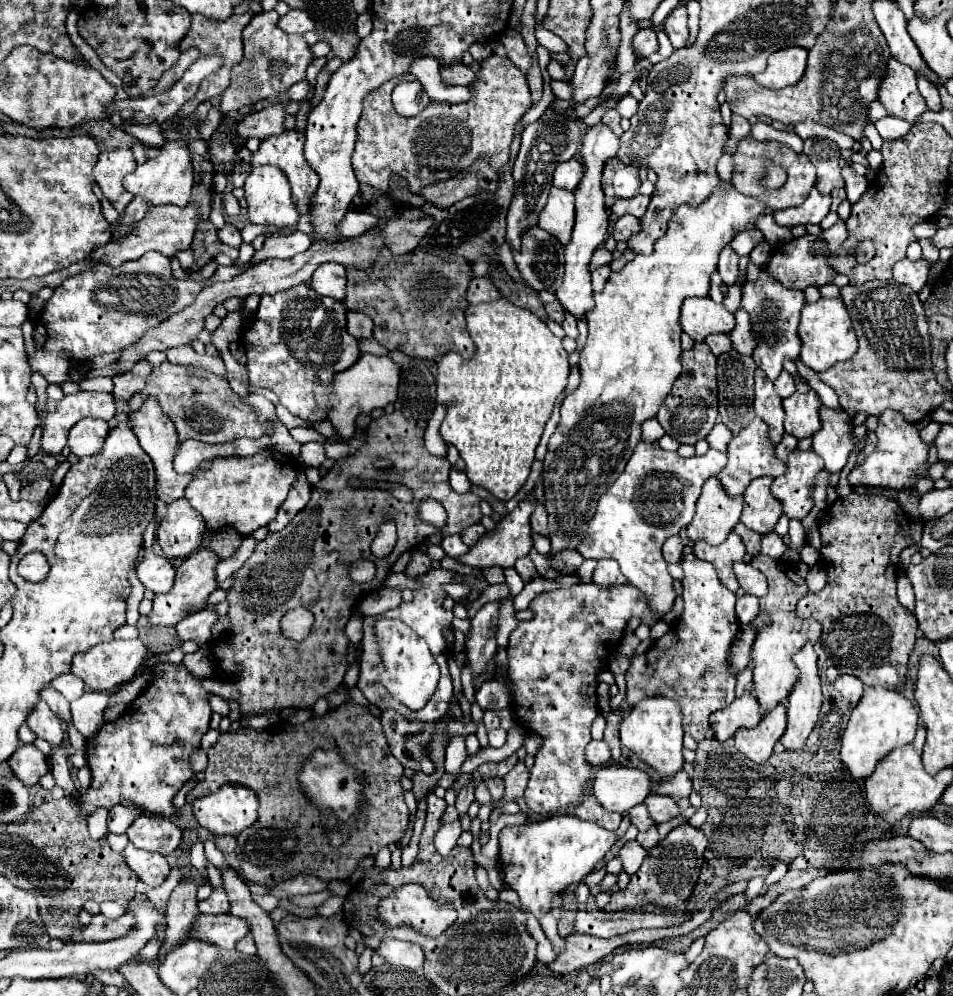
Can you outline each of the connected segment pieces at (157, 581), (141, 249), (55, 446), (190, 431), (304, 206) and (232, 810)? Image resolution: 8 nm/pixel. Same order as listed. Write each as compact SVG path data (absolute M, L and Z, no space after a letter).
M151 523L145 531L145 557L137 565L137 579L145 585L145 589L153 593L167 593L173 587L175 579L175 567L165 559L153 553L153 541L155 541L155 523Z
M193 201L187 203L185 207L177 207L177 205L151 207L149 215L145 215L145 219L141 221L141 231L137 231L137 235L129 235L129 239L125 239L121 243L113 243L113 239L111 239L105 247L99 247L99 251L93 251L91 255L97 255L97 259L101 259L101 263L109 263L109 265L135 261L149 251L159 251L167 257L173 257L177 251L191 247L199 217L201 217L201 209Z
M79 391L65 395L61 401L47 401L47 417L43 423L41 449L49 455L59 455L67 443L67 433L73 423L83 417L109 421L115 415L115 399L111 393Z
M163 361L149 373L145 389L133 395L133 399L129 401L131 411L141 407L145 395L155 395L159 399L163 411L173 419L179 439L197 439L203 443L227 443L239 437L259 439L265 437L267 431L275 429L273 421L259 423L255 409L243 403L241 397L233 393L233 389L223 377L217 377L203 369L201 375L191 375L187 367Z
M289 129L275 137L261 139L261 147L251 157L251 165L273 163L281 167L291 183L293 201L297 203L303 215L309 215L313 209L313 195L319 185L319 175L307 163L303 155L303 133Z
M223 785L219 791L193 801L197 823L213 835L237 837L257 821L257 809L257 795L243 785Z

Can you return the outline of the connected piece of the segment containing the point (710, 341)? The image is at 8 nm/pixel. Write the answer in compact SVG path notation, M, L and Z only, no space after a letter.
M725 333L707 335L707 337L705 337L705 343L711 347L711 351L713 351L715 355L721 355L721 353L725 353L725 351L729 351L729 349L731 349L729 335L725 335Z

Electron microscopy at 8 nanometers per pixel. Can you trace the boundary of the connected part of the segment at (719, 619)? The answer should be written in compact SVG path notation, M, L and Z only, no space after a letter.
M693 553L685 555L681 561L681 567L685 571L683 579L683 615L671 629L653 643L653 647L645 653L645 657L635 655L631 659L631 667L627 671L627 703L633 707L643 697L651 695L665 695L679 703L683 711L683 729L689 733L695 741L703 741L709 731L709 715L717 709L727 707L735 699L735 673L731 671L729 653L731 645L739 631L739 619L735 615L735 601L737 595L721 585L715 567L709 561L697 559Z

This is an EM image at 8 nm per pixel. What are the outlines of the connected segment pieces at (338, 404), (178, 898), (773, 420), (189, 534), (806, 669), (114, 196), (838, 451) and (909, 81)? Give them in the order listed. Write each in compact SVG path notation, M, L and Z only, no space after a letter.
M363 353L353 367L343 373L335 375L333 389L317 387L317 403L321 407L329 407L329 421L333 423L335 431L349 441L355 433L355 417L359 413L371 413L375 407L385 407L397 399L401 365L397 365L389 355L371 355Z
M183 879L171 893L167 903L167 929L165 943L161 947L159 959L163 959L169 951L173 951L181 939L189 933L195 919L199 915L197 909L197 885L189 879Z
M757 369L755 371L755 413L765 419L769 425L769 435L773 443L781 441L783 431L783 407L781 407L781 397L775 393L773 381L767 379L767 375Z
M185 497L167 505L167 515L161 519L157 529L157 541L165 555L187 557L201 545L205 533L205 521L189 507Z
M807 641L795 655L793 655L795 665L799 667L801 675L797 679L797 683L793 685L789 699L787 699L787 729L781 737L785 749L799 749L805 739L809 737L809 733L813 731L813 725L817 721L821 703L823 703L823 695L821 695L821 681L819 681L819 673L817 673L817 653L811 641Z
M119 147L113 151L101 153L93 169L95 181L101 187L105 199L109 199L119 213L123 213L129 201L133 199L133 193L129 193L123 187L123 177L135 167L137 167L137 161L133 157L133 151L129 147Z
M823 405L821 423L823 427L817 431L817 435L813 435L813 451L823 457L825 471L839 473L853 449L851 417L845 415L843 409L833 411Z
M889 59L887 77L881 83L877 99L885 105L889 115L907 121L915 121L923 111L927 111L925 99L921 99L917 89L917 73L897 59Z

